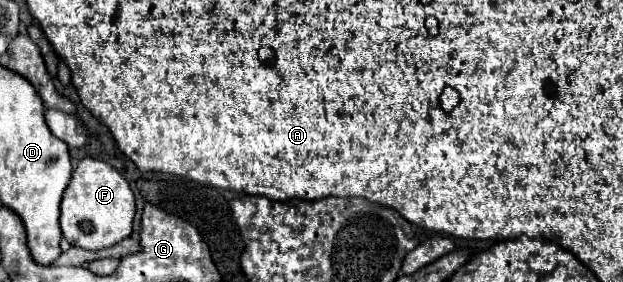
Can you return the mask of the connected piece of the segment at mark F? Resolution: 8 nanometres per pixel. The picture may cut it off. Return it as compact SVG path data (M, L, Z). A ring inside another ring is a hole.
M84 157L72 173L72 181L64 191L60 211L64 239L74 247L98 251L114 247L122 239L130 237L136 215L136 201L128 181L112 165Z

